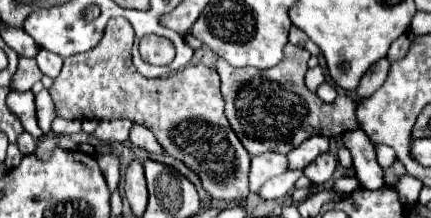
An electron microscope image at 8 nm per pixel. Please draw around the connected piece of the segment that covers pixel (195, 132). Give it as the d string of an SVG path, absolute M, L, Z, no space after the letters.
M110 19L106 25L106 33L102 41L86 51L78 53L74 57L64 59L64 69L56 77L56 83L50 89L56 117L62 119L130 119L134 123L140 123L148 127L158 143L164 147L164 151L180 161L184 161L200 179L202 187L214 197L224 201L242 201L246 199L248 191L248 167L250 167L250 155L234 135L226 115L224 115L224 99L220 95L220 79L218 73L206 65L188 65L186 69L180 69L164 79L148 79L136 71L132 65L132 27L126 19Z

